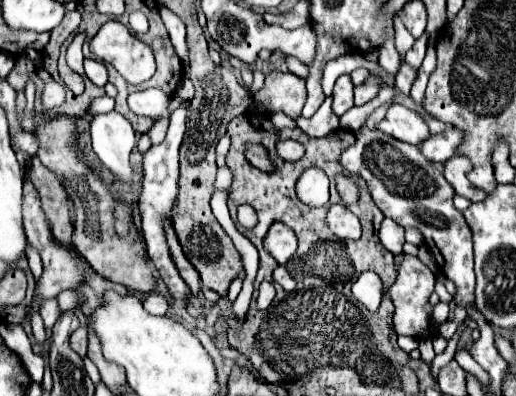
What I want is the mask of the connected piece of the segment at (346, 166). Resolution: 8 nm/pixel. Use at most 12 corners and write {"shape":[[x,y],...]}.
{"shape":[[361,128],[339,164],[417,228],[455,302],[475,302],[471,230],[441,164]]}

